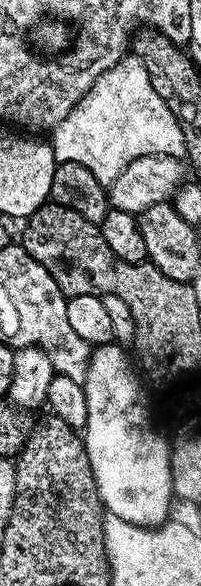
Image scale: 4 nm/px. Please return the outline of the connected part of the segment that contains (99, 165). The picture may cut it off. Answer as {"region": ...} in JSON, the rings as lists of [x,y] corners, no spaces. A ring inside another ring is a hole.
{"region":[[[124,56],[109,71],[103,72],[90,90],[69,112],[64,116],[61,123],[51,130],[51,145],[58,163],[74,161],[81,164],[95,176],[96,180],[104,184],[110,184],[116,180],[121,172],[133,160],[140,157],[158,154],[163,157],[180,159],[185,153],[183,144],[183,132],[177,123],[177,117],[167,108],[167,104],[151,88],[151,80],[147,76],[147,68],[137,58]]]}

